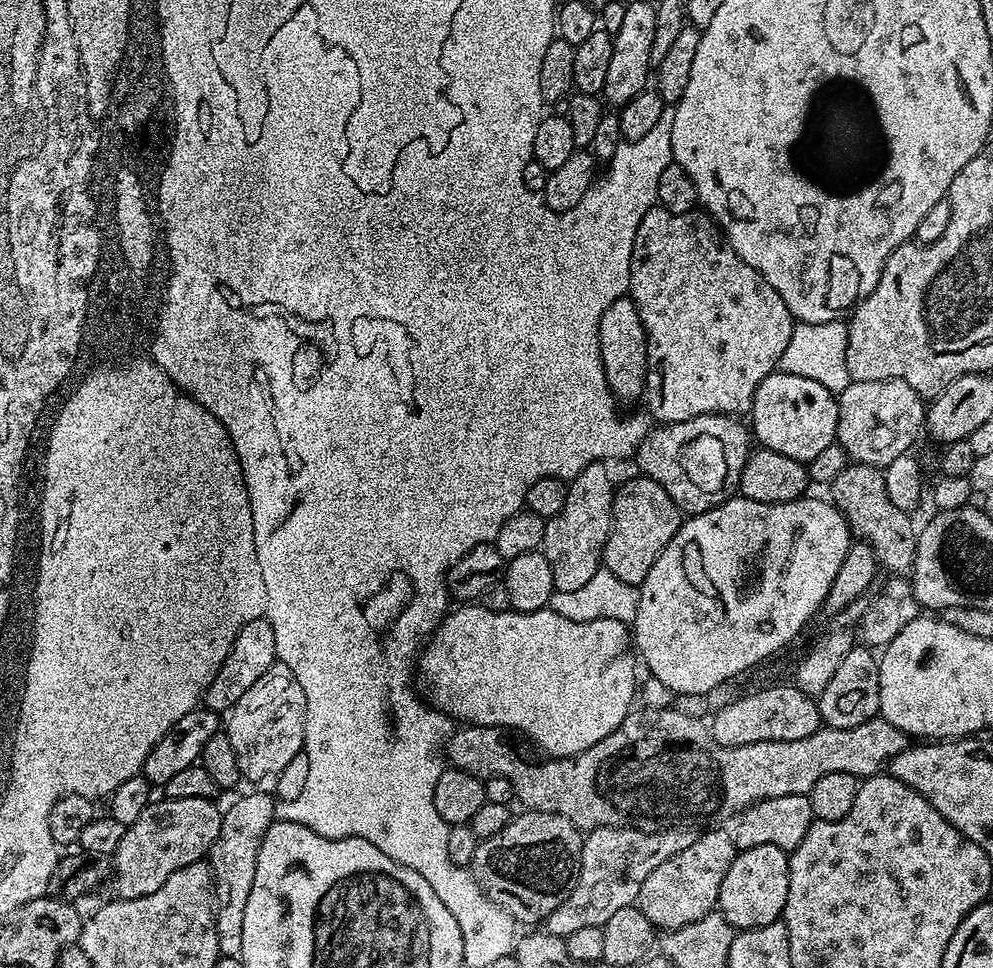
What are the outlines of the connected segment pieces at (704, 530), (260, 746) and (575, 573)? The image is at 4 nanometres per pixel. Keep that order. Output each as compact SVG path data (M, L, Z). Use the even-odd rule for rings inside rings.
M726 498L718 506L714 506L705 512L689 515L681 523L679 530L670 538L666 550L658 554L654 566L650 566L650 574L638 586L640 601L636 607L636 619L634 621L634 648L639 659L649 668L651 675L658 682L662 682L668 688L669 693L679 694L681 697L688 695L711 694L719 684L735 678L739 672L752 668L755 664L763 662L767 656L775 654L779 648L784 648L808 623L815 612L819 613L824 607L824 599L842 567L842 560L846 558L849 548L854 543L854 535L848 526L847 519L839 511L835 504L824 500L787 500L781 504L767 504L766 502L754 502L743 498Z
M279 662L272 664L270 670L228 709L222 724L238 757L241 777L245 781L268 780L286 771L304 751L305 722L306 694L302 694L302 685L294 678L294 670Z
M604 462L586 465L573 480L567 481L568 493L562 510L544 521L539 551L544 553L546 562L550 562L550 574L554 574L554 586L558 592L586 586L602 567L604 543L612 529L614 483L608 468Z

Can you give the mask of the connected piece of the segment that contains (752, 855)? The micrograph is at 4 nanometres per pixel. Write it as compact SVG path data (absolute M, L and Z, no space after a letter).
M754 846L745 852L737 851L734 862L730 862L730 870L726 870L726 878L722 878L722 890L718 901L718 910L732 924L733 929L743 930L770 926L770 922L781 919L786 906L786 894L790 886L788 877L789 853L778 850L778 846Z

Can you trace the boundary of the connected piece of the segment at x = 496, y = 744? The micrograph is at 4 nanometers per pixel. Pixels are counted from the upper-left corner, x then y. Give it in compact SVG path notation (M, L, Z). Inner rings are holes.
M656 706L660 708L644 708L641 712L637 710L629 711L628 717L625 718L616 729L610 734L606 734L606 738L602 738L598 742L594 742L594 746L590 746L586 750L582 750L577 756L558 756L555 758L540 758L544 760L527 760L514 745L508 744L509 733L503 728L491 728L485 724L473 724L471 726L460 726L453 731L448 737L446 745L446 760L449 765L458 770L462 770L466 774L474 774L486 781L497 776L498 778L506 778L506 782L510 782L510 786L514 786L514 797L517 801L524 803L523 807L530 812L545 812L546 814L558 814L562 818L566 818L576 828L583 830L585 833L592 832L595 828L639 828L645 832L659 832L662 826L680 826L685 822L696 822L692 820L712 820L715 816L721 816L722 819L731 821L733 818L745 812L750 805L758 803L759 800L766 798L782 798L786 794L798 794L799 796L807 796L809 790L814 786L814 782L818 782L818 778L822 778L822 774L854 774L858 778L867 778L877 775L887 765L889 760L894 759L903 748L909 747L910 737L908 733L898 730L898 726L891 724L889 720L877 718L867 720L853 728L829 728L821 726L814 734L810 734L810 738L798 738L794 742L756 742L750 746L722 746L715 740L711 734L709 725L703 719L696 719L690 714L679 712L677 707Z

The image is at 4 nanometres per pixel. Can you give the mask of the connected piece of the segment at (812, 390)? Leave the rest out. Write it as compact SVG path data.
M777 370L762 378L754 394L750 419L750 432L759 447L807 462L836 443L838 396L826 390L822 382L814 382L814 378Z

